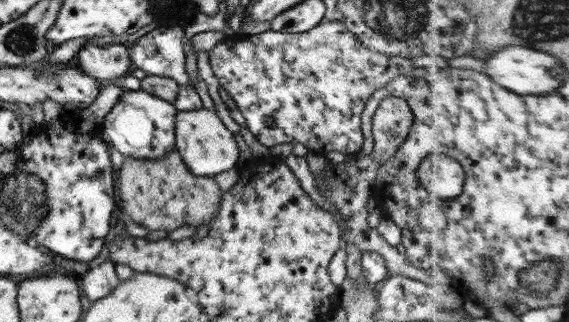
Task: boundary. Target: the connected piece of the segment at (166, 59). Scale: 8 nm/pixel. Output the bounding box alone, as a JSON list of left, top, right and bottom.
[128,25,190,86]

